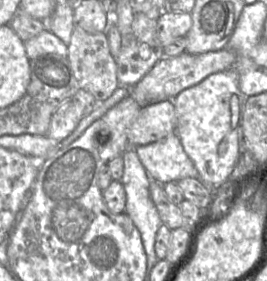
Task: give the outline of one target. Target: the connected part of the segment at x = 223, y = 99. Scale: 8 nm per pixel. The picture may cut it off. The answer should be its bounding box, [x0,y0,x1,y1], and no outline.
[173,67,247,189]

